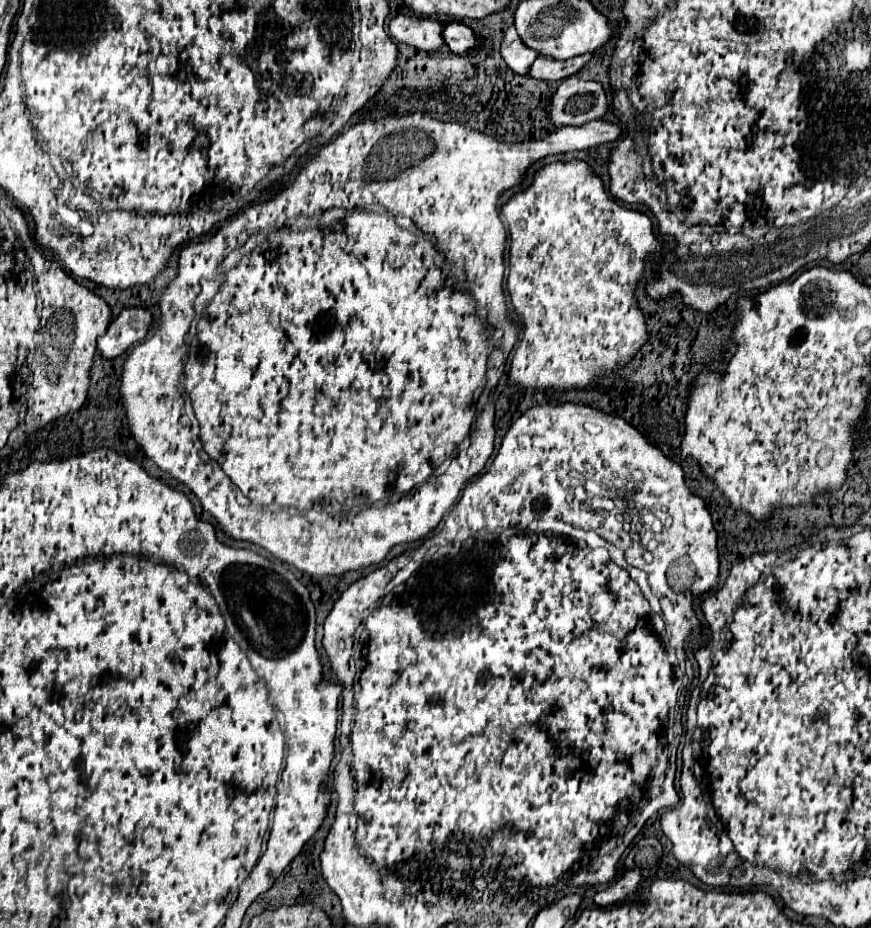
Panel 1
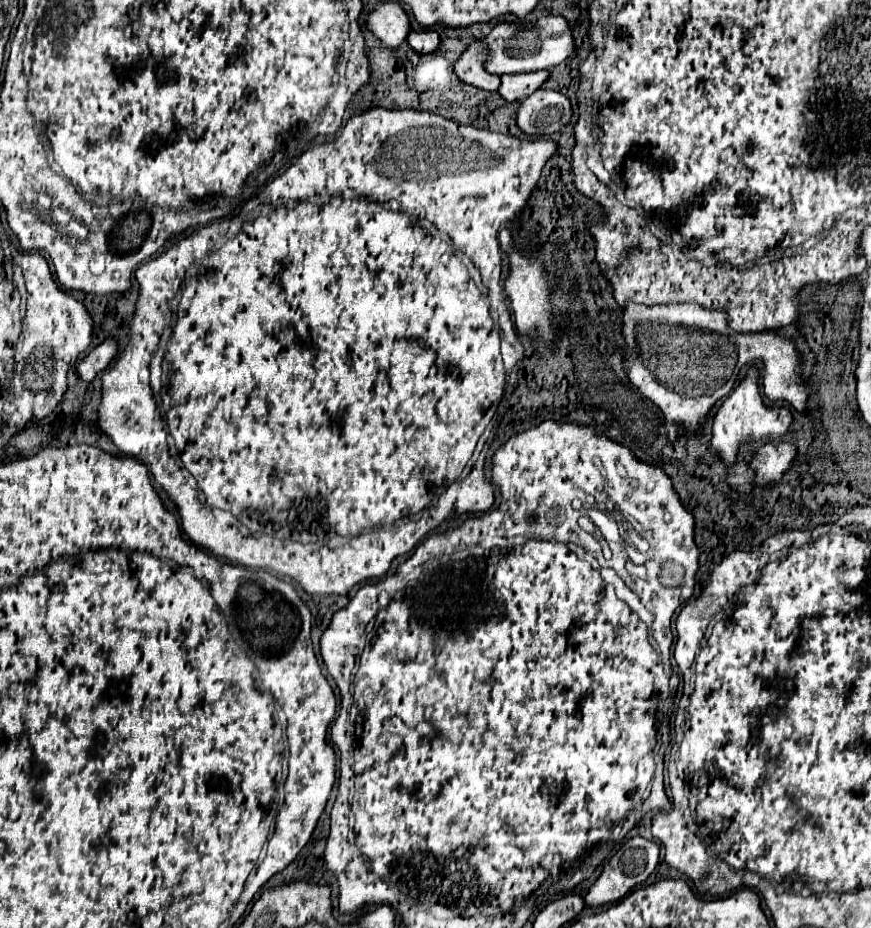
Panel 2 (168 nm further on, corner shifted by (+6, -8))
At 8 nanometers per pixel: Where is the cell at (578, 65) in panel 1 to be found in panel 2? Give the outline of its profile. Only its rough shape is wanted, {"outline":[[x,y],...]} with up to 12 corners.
{"outline":[[548,71],[502,75],[498,93],[516,101],[534,93]]}

